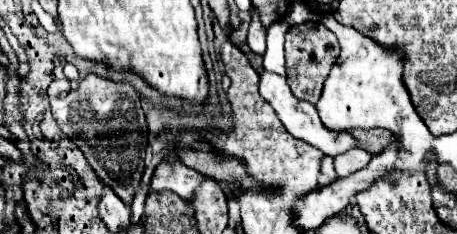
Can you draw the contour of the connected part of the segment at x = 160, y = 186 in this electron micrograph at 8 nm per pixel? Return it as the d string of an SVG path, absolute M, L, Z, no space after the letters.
M162 160L150 180L150 190L172 190L184 200L194 198L194 188L200 184L204 176L192 168L184 168L180 162Z

